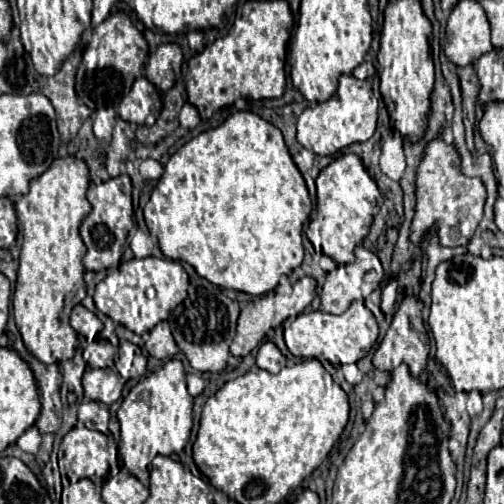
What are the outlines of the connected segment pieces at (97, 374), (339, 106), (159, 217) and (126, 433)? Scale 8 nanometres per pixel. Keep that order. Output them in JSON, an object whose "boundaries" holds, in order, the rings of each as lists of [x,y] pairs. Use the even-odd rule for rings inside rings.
{"boundaries":[[[[100,368],[100,370],[86,370],[82,376],[84,397],[87,400],[112,404],[122,396],[124,378],[112,370],[112,368]]],[[[352,74],[340,78],[338,92],[314,108],[306,108],[298,118],[298,142],[318,154],[318,156],[332,156],[338,150],[354,144],[366,142],[372,138],[378,120],[378,98],[372,92],[372,86],[364,80],[356,80]]],[[[244,110],[244,112],[236,112],[236,114],[228,116],[218,128],[206,130],[200,136],[192,138],[190,142],[186,142],[178,152],[174,152],[168,158],[168,162],[164,164],[162,178],[156,184],[148,204],[144,206],[144,220],[146,220],[146,226],[148,226],[150,234],[154,234],[158,238],[158,244],[160,244],[160,250],[162,250],[164,256],[168,256],[172,260],[188,262],[202,278],[206,278],[208,282],[212,282],[216,286],[240,290],[240,292],[254,294],[254,296],[262,296],[262,294],[276,288],[282,274],[290,274],[294,268],[298,268],[302,264],[302,258],[304,258],[302,224],[308,220],[310,212],[312,212],[312,200],[310,200],[306,182],[304,182],[300,170],[296,168],[296,164],[294,164],[294,160],[292,160],[292,156],[290,156],[290,152],[284,144],[282,132],[276,126],[272,126],[268,120],[264,120],[262,116]]],[[[172,358],[158,372],[143,378],[122,400],[116,417],[120,426],[118,453],[123,465],[144,486],[149,486],[150,462],[154,456],[170,456],[182,452],[192,430],[192,396],[186,390],[182,362]],[[142,398],[148,402],[142,402]]]]}

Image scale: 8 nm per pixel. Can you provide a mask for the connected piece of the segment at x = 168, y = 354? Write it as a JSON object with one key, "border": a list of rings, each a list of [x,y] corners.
{"border":[[[158,322],[146,336],[146,350],[150,356],[154,358],[160,358],[160,360],[166,360],[166,358],[172,358],[176,352],[178,352],[178,346],[172,338],[172,332],[170,332],[170,326],[168,322]]]}

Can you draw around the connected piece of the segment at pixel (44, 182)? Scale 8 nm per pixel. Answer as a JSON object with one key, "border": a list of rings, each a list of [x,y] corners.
{"border":[[[76,154],[58,156],[46,172],[30,182],[28,194],[16,198],[16,214],[24,228],[20,268],[12,298],[16,326],[28,350],[44,364],[62,362],[76,352],[76,332],[70,326],[70,312],[86,298],[82,256],[86,246],[80,236],[82,220],[92,210],[86,200],[90,170]]]}

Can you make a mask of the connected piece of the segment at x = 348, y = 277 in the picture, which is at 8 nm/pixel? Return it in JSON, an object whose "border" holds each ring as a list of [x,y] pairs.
{"border":[[[356,246],[354,254],[356,262],[338,265],[334,272],[328,274],[320,296],[324,312],[342,314],[352,302],[360,299],[364,302],[364,298],[380,286],[384,270],[378,256],[364,246]]]}

